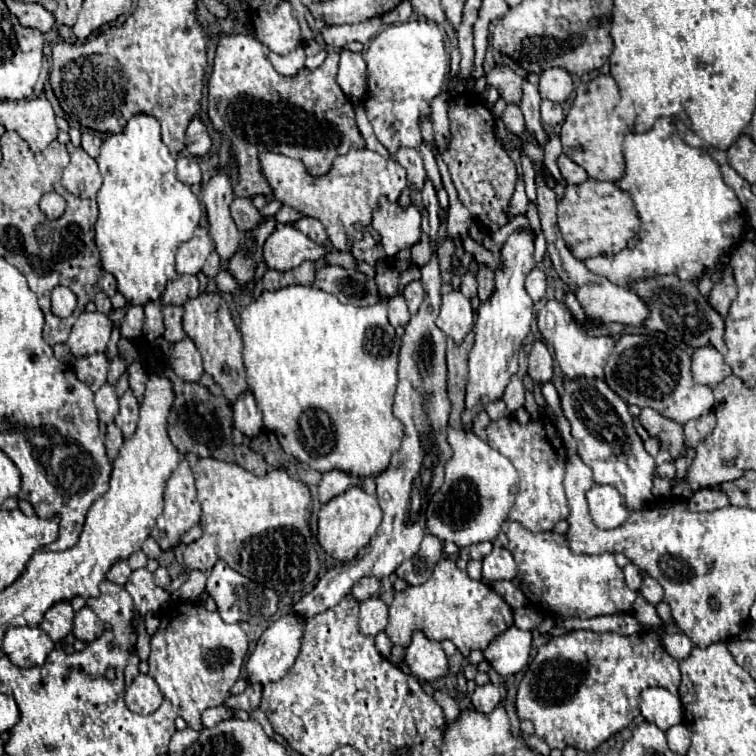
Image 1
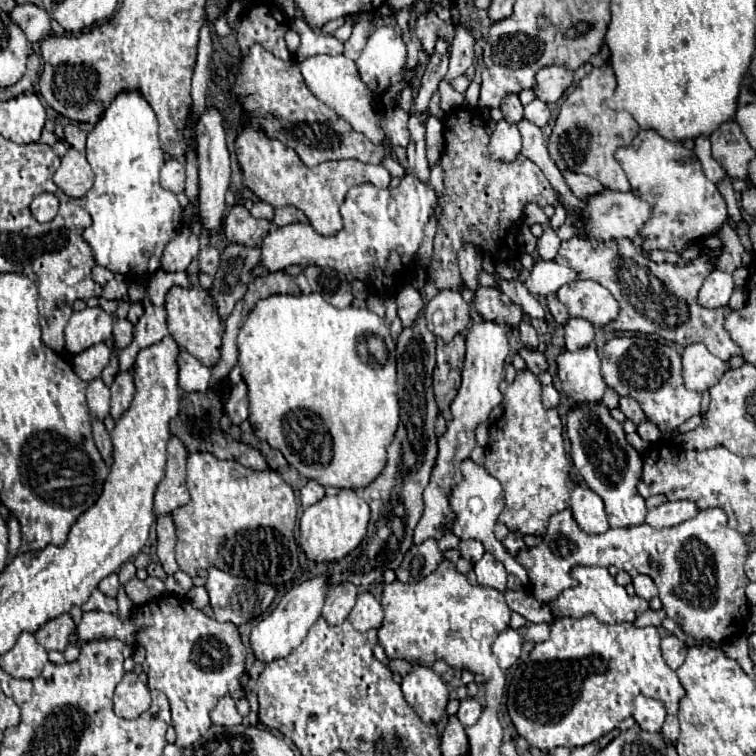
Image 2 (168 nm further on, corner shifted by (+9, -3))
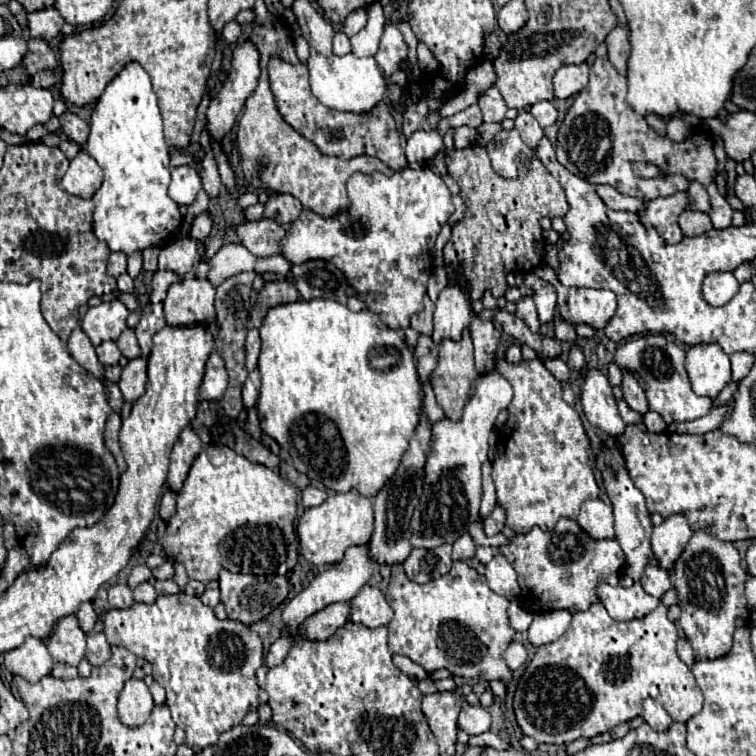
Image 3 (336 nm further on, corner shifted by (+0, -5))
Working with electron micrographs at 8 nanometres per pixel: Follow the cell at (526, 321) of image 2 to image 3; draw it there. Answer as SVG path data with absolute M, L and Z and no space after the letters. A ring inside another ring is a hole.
M523 297L517 301L517 313L515 313L531 331L539 333L541 331L541 321L539 321L539 315L537 315L537 309L535 309L535 303L531 297Z

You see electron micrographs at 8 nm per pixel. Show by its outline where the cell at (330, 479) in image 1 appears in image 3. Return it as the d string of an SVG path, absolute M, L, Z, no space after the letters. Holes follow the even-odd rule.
M305 487L305 489L303 489L303 495L301 495L301 503L303 503L305 509L317 507L317 505L321 505L325 499L327 499L327 493L321 491L321 489L317 489L317 487Z

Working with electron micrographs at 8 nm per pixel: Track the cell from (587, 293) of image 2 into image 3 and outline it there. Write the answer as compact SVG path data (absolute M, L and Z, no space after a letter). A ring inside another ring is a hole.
M548 265L536 267L534 273L550 283L554 279L552 285L556 288L559 313L571 325L585 323L593 329L603 329L617 311L617 295L609 289L565 287Z

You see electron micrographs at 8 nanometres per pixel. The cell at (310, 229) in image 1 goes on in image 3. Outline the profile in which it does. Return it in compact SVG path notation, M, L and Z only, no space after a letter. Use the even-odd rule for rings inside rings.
M273 195L265 209L267 209L265 217L277 221L279 225L289 225L301 215L303 205L293 195Z

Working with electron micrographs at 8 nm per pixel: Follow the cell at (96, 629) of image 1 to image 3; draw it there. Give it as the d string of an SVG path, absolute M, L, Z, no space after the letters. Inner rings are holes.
M185 593L157 597L155 603L133 603L129 609L109 609L107 613L99 615L99 621L103 621L103 633L109 645L125 647L153 665L153 679L163 685L175 723L185 731L185 743L195 753L207 745L213 745L223 731L239 725L247 713L257 711L259 691L255 671L263 665L261 639L239 621L217 619L213 609L203 605L199 597L189 597Z

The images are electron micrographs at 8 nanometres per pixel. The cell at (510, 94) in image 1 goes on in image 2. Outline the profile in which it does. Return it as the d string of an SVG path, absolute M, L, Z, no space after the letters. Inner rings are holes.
M508 95L504 101L502 101L502 113L504 113L504 119L508 123L520 123L522 117L524 117L524 109L522 109L522 103L518 99L518 95Z

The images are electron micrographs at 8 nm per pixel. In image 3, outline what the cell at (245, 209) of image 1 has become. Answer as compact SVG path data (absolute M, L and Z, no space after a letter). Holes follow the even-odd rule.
M271 219L243 221L237 225L237 237L255 257L269 257L279 253L279 241L285 229Z

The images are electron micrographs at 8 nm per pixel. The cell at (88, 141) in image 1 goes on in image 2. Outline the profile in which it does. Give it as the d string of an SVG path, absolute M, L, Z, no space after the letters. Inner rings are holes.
M76 123L66 125L64 127L64 139L66 139L66 143L70 147L74 147L80 153L84 153L84 149L86 149L86 131L80 125L76 125Z

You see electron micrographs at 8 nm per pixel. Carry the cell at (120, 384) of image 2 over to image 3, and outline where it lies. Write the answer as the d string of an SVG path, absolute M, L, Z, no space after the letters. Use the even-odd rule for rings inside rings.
M141 357L131 359L123 369L119 381L123 399L127 403L135 403L145 393L145 387L147 387L147 361Z

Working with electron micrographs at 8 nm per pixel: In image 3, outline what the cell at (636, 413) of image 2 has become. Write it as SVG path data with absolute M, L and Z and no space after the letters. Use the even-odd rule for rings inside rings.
M623 373L623 385L621 385L621 389L623 389L623 399L627 401L627 405L633 411L637 411L641 415L645 415L649 411L647 397L645 397L643 389L639 387L639 383L635 381L635 377L631 373Z

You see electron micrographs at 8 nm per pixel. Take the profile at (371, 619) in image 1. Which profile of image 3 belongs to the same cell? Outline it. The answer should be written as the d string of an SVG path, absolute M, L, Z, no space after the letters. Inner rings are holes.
M365 585L353 599L351 599L351 621L361 623L365 627L383 627L389 625L393 617L393 609L385 601L385 595L371 585Z

